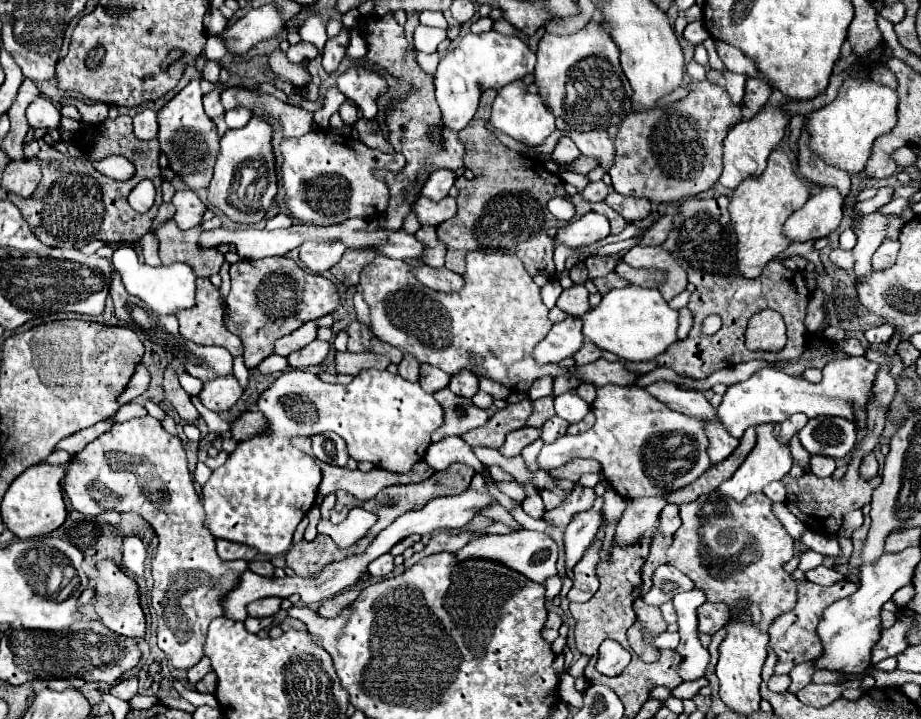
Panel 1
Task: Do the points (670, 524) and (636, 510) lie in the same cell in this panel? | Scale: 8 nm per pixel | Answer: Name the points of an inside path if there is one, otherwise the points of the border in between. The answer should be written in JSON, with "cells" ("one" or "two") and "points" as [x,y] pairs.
{"cells":"two","points":[[657,531],[658,522],[660,522],[661,511],[665,508],[665,505],[668,504]]}

